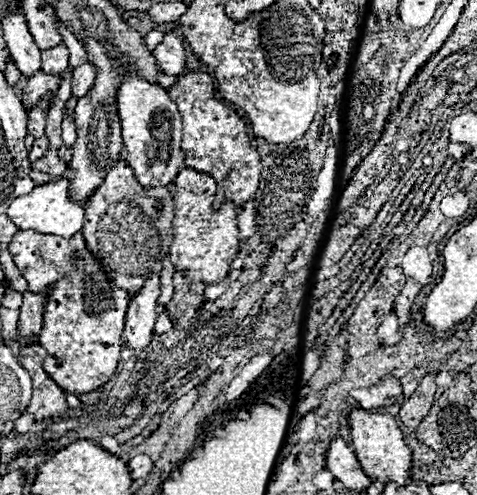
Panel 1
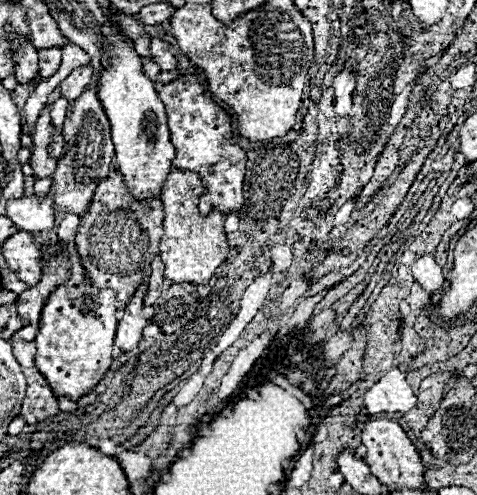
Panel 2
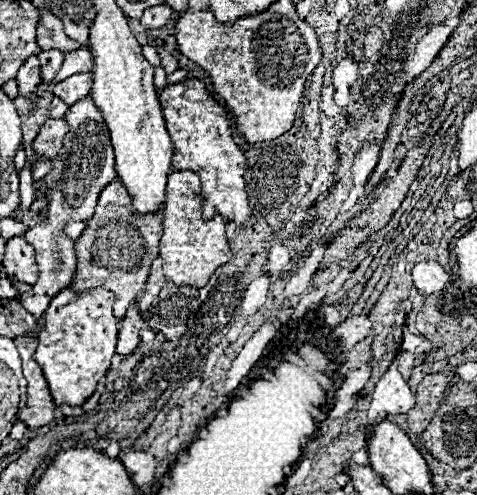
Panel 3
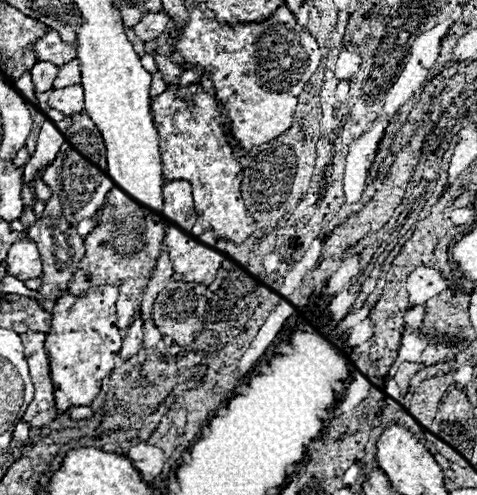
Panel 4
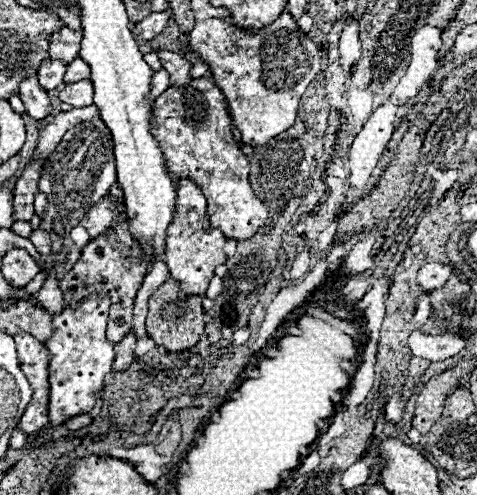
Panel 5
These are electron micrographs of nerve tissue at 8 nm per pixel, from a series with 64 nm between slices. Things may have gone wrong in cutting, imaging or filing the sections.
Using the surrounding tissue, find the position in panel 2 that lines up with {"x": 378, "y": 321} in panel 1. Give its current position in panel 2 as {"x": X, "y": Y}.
{"x": 388, "y": 323}

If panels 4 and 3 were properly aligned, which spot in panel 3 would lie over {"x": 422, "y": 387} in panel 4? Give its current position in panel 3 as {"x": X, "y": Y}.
{"x": 427, "y": 381}

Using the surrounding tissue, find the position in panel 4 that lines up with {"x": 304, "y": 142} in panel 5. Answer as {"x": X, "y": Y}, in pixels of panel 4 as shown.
{"x": 300, "y": 146}

